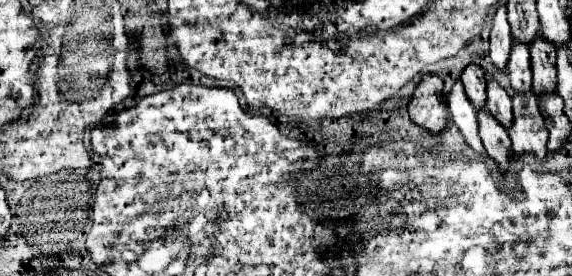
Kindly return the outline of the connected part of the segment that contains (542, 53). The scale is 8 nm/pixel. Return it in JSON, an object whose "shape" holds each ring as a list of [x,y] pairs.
{"shape":[[[535,38],[529,46],[531,52],[531,66],[533,66],[533,94],[547,94],[547,90],[555,90],[555,46],[549,44],[545,38]]]}

